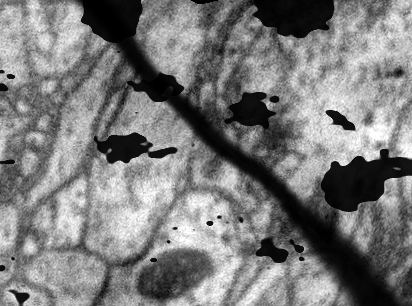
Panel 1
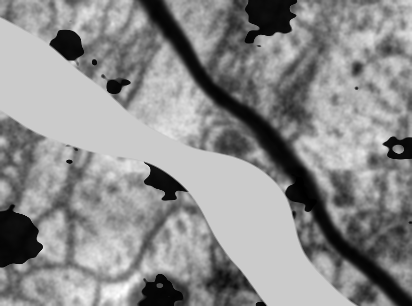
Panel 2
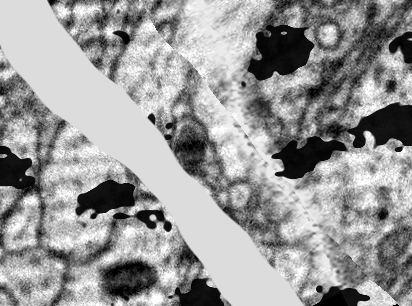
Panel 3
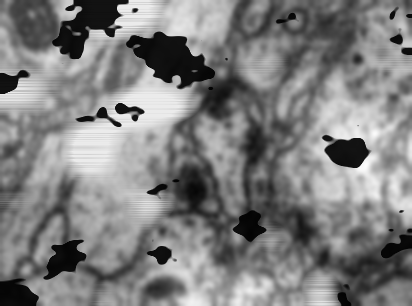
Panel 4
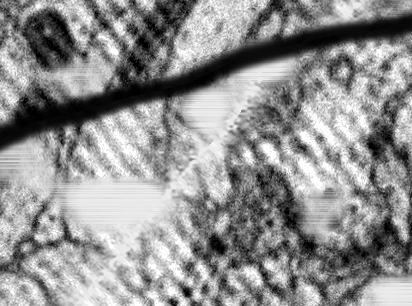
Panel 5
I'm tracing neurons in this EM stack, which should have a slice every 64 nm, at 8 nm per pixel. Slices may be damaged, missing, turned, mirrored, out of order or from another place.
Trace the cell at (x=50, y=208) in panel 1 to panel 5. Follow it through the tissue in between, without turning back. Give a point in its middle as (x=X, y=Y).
(x=47, y=229)

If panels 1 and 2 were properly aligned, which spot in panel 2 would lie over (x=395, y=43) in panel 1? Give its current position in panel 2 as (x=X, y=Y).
(x=404, y=27)

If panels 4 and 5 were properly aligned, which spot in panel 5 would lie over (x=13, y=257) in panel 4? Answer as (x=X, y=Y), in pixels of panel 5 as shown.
(x=13, y=232)

